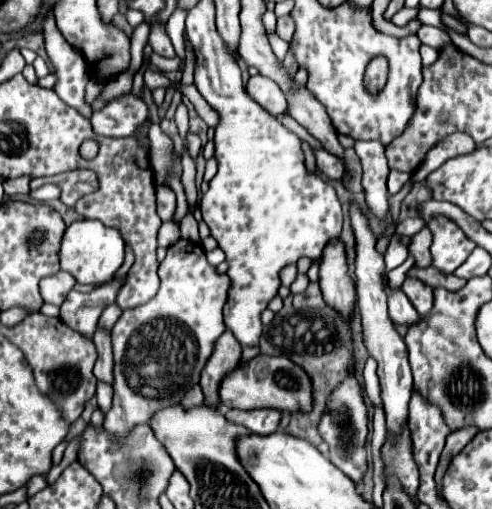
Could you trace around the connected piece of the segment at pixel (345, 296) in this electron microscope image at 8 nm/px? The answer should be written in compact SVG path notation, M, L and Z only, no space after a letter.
M336 239L330 247L326 247L322 255L320 287L322 287L324 301L330 307L334 307L336 311L342 311L342 315L354 313L356 289L354 289L352 279L348 277L346 253L340 239Z

